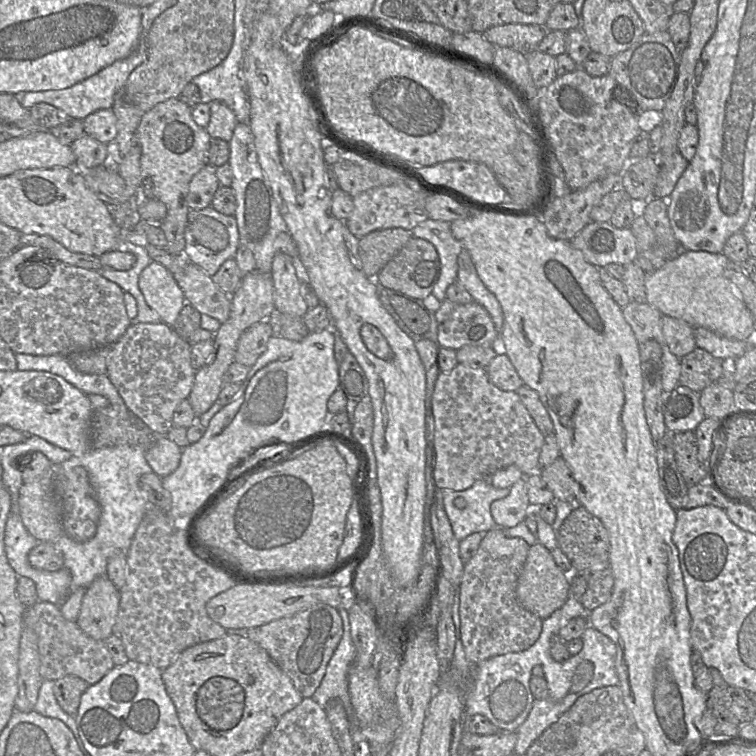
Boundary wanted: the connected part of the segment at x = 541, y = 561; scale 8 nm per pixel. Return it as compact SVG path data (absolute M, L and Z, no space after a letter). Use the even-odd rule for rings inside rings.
M542 544L530 547L528 555L518 578L516 597L519 604L542 620L547 619L560 609L567 601L570 593L570 576L564 574L556 564L552 553Z

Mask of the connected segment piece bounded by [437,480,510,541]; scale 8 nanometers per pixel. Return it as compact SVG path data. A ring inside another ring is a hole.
M479 480L471 488L465 491L437 490L441 491L444 503L444 509L452 526L455 537L461 541L474 533L484 533L497 529L490 507L496 500L506 498L510 493L510 488L495 488L488 480ZM462 498L466 501L466 507L459 510L455 506L455 500Z

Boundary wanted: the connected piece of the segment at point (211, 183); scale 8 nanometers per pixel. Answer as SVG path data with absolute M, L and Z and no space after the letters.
M206 165L191 180L188 191L190 210L201 210L211 206L214 194L220 188L216 169Z

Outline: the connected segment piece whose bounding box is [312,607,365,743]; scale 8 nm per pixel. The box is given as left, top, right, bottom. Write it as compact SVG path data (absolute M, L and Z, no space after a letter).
M343 607L337 609L343 621L343 636L327 665L322 682L313 694L312 699L323 708L332 699L339 699L347 712L351 724L356 729L356 732L353 732L353 740L356 743L365 740L365 738L355 722L354 710L348 692L348 673L355 657L355 646L350 633L348 610Z

